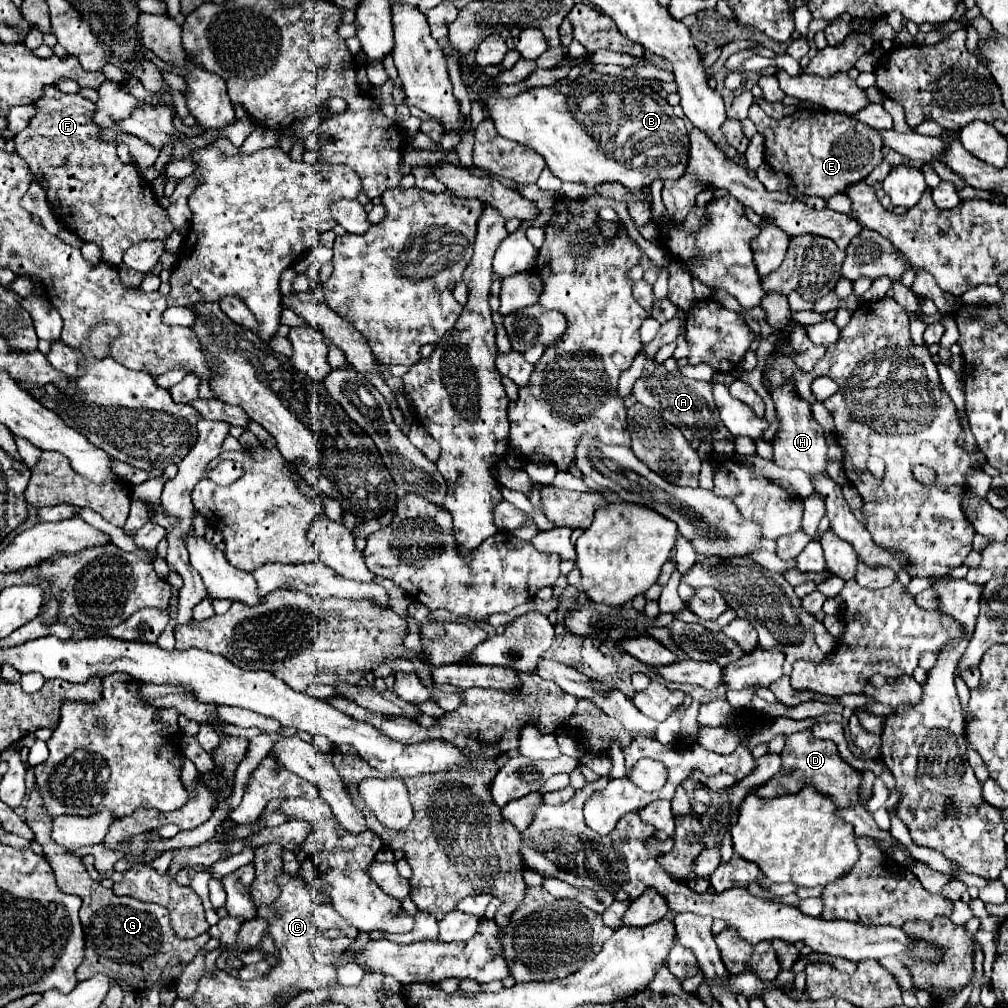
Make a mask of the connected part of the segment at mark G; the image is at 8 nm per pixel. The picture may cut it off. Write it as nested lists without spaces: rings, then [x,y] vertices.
[[[34,788],[26,804],[26,824],[34,830],[34,842],[38,842],[44,848],[44,856],[48,858],[56,874],[58,888],[66,894],[76,894],[82,898],[80,920],[86,936],[86,952],[82,964],[76,970],[78,980],[90,978],[96,972],[102,972],[110,978],[114,974],[120,974],[124,976],[132,990],[146,990],[152,984],[160,982],[160,974],[168,970],[172,964],[178,962],[188,964],[194,958],[194,954],[210,940],[208,934],[200,934],[192,940],[180,938],[172,930],[170,914],[164,906],[146,904],[130,896],[116,896],[110,888],[104,888],[100,882],[92,880],[80,858],[72,856],[68,850],[52,842],[50,838],[52,816],[44,812],[38,788]]]

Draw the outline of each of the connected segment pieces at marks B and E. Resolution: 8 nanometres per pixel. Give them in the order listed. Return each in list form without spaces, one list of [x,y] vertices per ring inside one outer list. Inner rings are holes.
[[[460,62],[460,76],[468,94],[472,98],[480,98],[484,114],[494,122],[496,130],[504,138],[536,150],[546,160],[546,166],[554,172],[554,176],[564,182],[584,182],[588,188],[594,188],[606,180],[620,182],[626,188],[642,188],[644,184],[652,184],[656,178],[678,178],[684,172],[688,160],[686,124],[672,112],[668,100],[642,80],[590,72],[586,76],[578,76],[574,82],[528,88],[512,98],[504,98],[500,96],[500,84],[496,78],[480,72],[476,66]]]
[[[754,102],[748,118],[764,134],[766,164],[792,178],[804,194],[828,198],[844,192],[844,186],[864,180],[882,162],[880,134],[848,116],[798,108],[794,114],[774,120]]]

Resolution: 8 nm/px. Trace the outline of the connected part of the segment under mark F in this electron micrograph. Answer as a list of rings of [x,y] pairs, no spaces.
[[[44,86],[42,98],[34,106],[36,116],[30,120],[26,130],[14,136],[16,154],[26,160],[32,174],[36,176],[36,182],[44,188],[60,226],[74,232],[82,242],[94,242],[102,252],[102,260],[112,266],[118,266],[122,262],[124,250],[138,242],[166,242],[166,238],[174,230],[166,216],[166,210],[154,198],[150,182],[142,178],[136,168],[120,162],[116,144],[100,138],[102,128],[92,120],[92,110],[96,108],[94,102],[82,98],[80,94],[64,94],[56,86]]]

